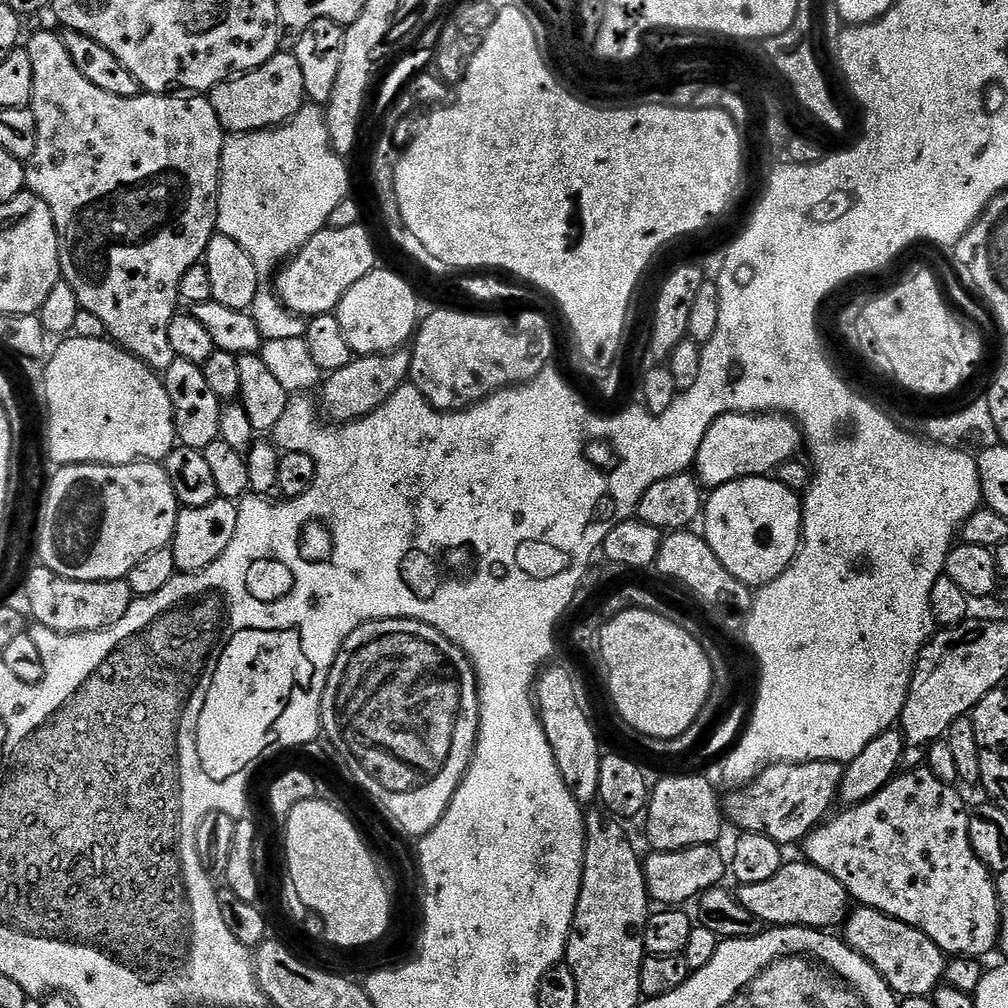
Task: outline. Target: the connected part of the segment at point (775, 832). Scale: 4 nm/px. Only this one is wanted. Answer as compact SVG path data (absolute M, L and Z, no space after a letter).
M808 760L805 764L772 764L768 768L761 768L750 784L729 791L732 793L728 800L726 796L727 819L731 823L733 820L740 832L766 834L766 838L781 846L799 845L833 811L832 803L837 803L840 795L844 770L845 765L839 760Z

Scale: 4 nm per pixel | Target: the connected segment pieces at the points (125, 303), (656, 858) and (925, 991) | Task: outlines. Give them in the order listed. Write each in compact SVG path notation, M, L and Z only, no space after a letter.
M58 31L56 32L36 32L29 40L26 40L26 47L30 54L30 66L34 66L34 94L32 95L31 110L34 114L34 122L38 126L38 146L34 146L34 154L30 154L30 158L24 166L24 182L27 191L32 195L42 198L42 202L46 202L46 206L50 206L50 214L52 221L56 227L58 234L58 250L60 251L60 274L63 280L74 290L74 294L78 298L81 309L95 314L102 322L105 333L115 343L119 344L125 352L129 352L132 356L137 356L141 362L147 364L153 372L163 374L166 370L170 370L170 362L177 360L174 354L174 346L170 342L170 322L178 314L176 304L181 303L180 283L182 282L182 274L186 274L186 270L197 267L204 259L204 252L208 248L208 243L212 241L212 237L216 232L216 215L218 214L218 198L220 197L220 163L222 162L222 146L226 139L226 133L223 126L218 122L218 114L214 114L214 106L211 99L204 94L165 94L162 96L154 96L151 94L141 94L134 98L118 98L118 94L106 94L106 90L98 90L98 86L94 86L94 82L90 82L90 78L86 78L82 74L82 70L78 70L78 66L74 66L74 58L70 58L70 54L64 45L64 37Z
M703 844L702 846L690 846L682 850L674 850L673 852L657 852L649 851L649 856L643 857L644 877L646 878L646 890L648 891L648 899L656 906L684 906L689 902L695 901L706 890L711 888L719 888L726 880L726 856L719 852L719 847Z
M856 906L849 911L848 918L842 925L842 936L858 954L862 954L862 958L871 962L874 970L882 974L882 978L886 978L897 997L931 997L941 987L946 956L930 937L922 934L922 930L873 908Z

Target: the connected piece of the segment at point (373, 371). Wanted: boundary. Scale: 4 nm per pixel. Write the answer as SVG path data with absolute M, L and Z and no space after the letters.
M396 349L385 356L353 357L346 366L329 373L322 389L323 413L335 423L348 423L368 416L382 405L411 377L412 354L409 349Z

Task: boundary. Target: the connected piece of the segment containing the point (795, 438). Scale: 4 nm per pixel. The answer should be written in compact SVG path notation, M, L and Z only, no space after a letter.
M731 412L719 416L706 430L696 455L694 475L708 490L751 476L771 477L778 466L797 459L799 448L801 451L800 427L787 415Z

